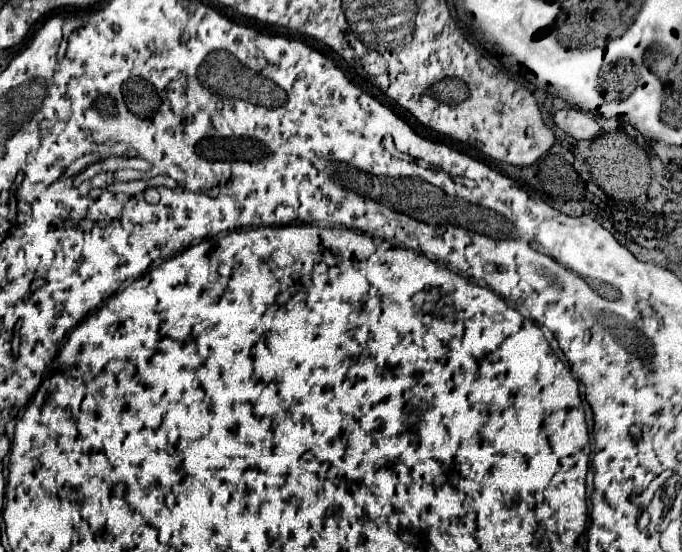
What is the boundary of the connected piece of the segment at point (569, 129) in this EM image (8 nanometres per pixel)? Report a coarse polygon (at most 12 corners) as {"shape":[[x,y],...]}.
{"shape":[[577,108],[551,118],[565,134],[593,140],[601,132],[595,118]]}

